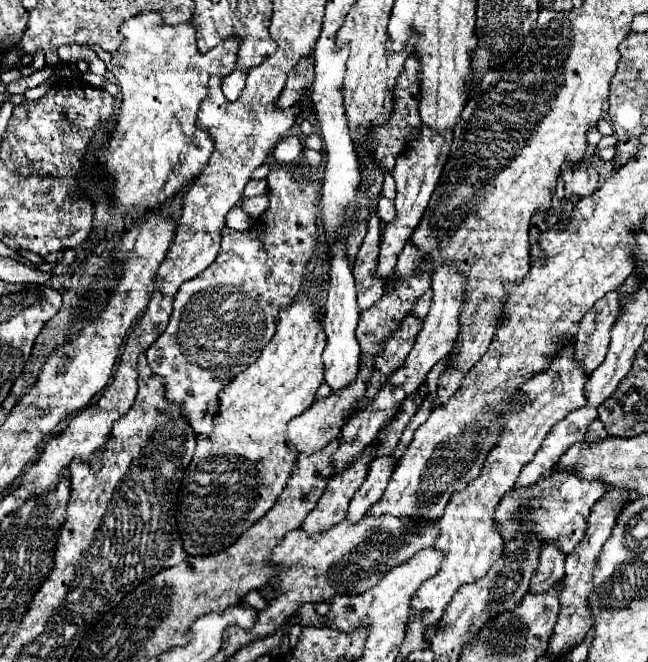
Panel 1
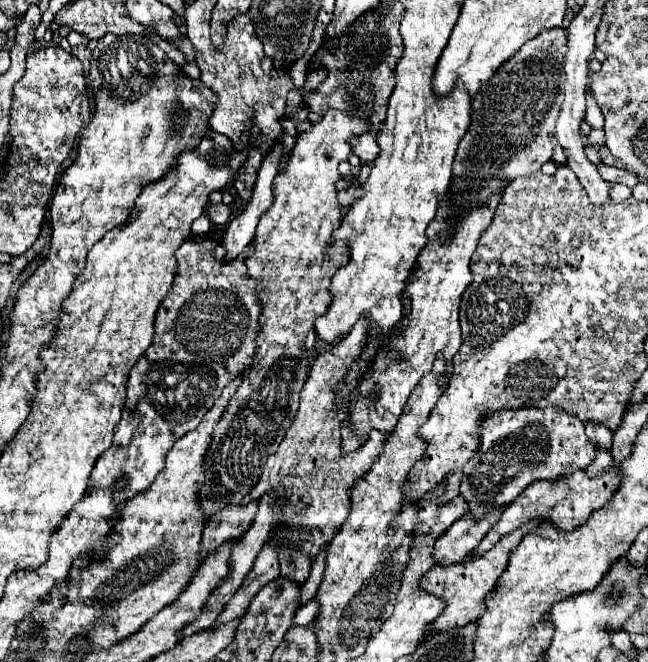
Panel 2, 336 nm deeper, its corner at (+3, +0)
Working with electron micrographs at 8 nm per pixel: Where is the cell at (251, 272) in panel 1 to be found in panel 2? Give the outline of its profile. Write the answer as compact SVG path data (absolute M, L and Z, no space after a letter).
M191 236L175 252L177 272L173 286L155 314L155 336L145 354L135 362L127 380L127 398L123 404L121 420L115 428L111 448L103 452L89 478L89 488L113 488L121 478L125 484L113 492L113 502L125 502L139 492L145 492L157 474L165 466L165 456L171 446L197 428L203 414L219 398L221 390L241 374L241 368L249 366L253 360L255 340L257 340L257 316L261 314L261 304L257 304L257 280L245 276L245 254L237 256L233 262L223 260L223 244L219 236Z

